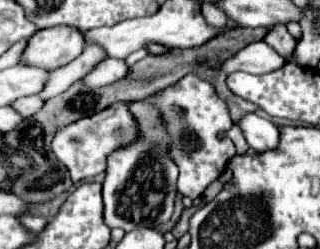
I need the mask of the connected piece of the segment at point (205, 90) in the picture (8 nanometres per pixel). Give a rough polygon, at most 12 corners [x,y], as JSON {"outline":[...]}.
{"outline":[[197,75],[151,97],[179,167],[201,197],[235,155],[227,105]]}

